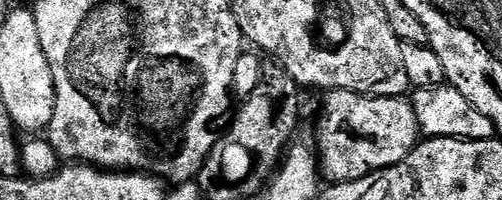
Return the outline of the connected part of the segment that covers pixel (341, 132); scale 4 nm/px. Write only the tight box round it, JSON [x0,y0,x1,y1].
[316,91,420,184]

